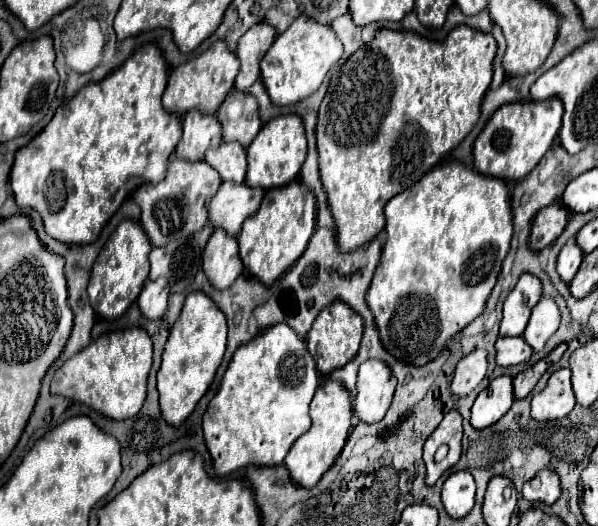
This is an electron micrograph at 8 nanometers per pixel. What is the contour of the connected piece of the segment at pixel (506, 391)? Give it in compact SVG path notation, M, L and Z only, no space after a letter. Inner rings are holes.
M510 376L494 378L486 390L478 394L472 406L472 426L482 430L496 424L514 404L514 388Z

